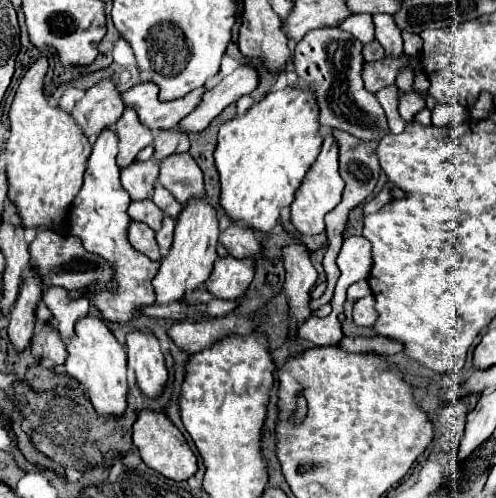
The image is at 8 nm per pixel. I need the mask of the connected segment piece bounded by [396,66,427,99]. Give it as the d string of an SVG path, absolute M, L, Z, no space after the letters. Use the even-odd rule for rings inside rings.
M402 66L402 70L398 72L398 78L396 78L396 86L398 86L398 88L402 88L404 92L406 92L406 90L410 90L410 92L420 94L424 99L427 97L426 92L418 92L418 90L414 88L414 72L412 72L412 68L410 68L410 66Z

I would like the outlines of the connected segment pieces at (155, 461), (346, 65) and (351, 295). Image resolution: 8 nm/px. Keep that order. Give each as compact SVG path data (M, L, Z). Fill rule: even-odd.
M144 410L144 412L140 412L132 430L134 430L132 440L134 440L136 448L140 450L140 456L148 468L160 472L162 476L166 476L168 480L174 480L174 482L188 480L198 472L198 460L196 460L192 448L188 446L182 432L164 414Z
M318 28L308 32L294 48L294 66L300 80L312 90L318 106L318 122L328 128L346 130L360 140L380 140L388 132L386 116L376 96L362 82L362 44L340 28Z
M358 280L358 282L354 282L350 288L348 288L348 294L346 294L346 300L360 300L360 298L364 298L364 296L368 296L368 294L372 294L370 292L370 286L368 286L368 282L366 280Z

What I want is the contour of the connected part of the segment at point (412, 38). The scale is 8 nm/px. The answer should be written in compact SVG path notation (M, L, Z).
M402 31L403 50L408 56L417 56L422 52L423 42L418 34Z

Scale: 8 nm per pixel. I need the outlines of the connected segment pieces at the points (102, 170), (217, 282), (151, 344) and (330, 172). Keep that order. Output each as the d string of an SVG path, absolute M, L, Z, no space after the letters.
M104 130L96 144L92 146L92 154L88 158L84 184L80 192L76 194L70 212L68 212L68 234L82 240L82 246L86 252L96 254L104 258L112 268L112 280L110 288L96 284L90 284L80 290L68 290L68 296L72 300L76 298L88 298L102 320L106 322L132 322L142 312L140 308L154 304L154 290L150 280L158 274L160 262L152 262L148 256L134 250L134 246L128 240L128 206L130 198L126 190L120 184L120 170L116 166L116 154L118 154L118 138L114 130Z
M232 256L218 258L210 278L204 282L206 290L220 300L238 300L254 278L254 262L236 260Z
M132 332L126 336L128 366L136 374L136 384L148 398L158 398L168 382L168 370L160 344L152 332Z
M328 134L324 138L324 144L322 144L322 150L314 162L314 166L310 168L308 176L306 176L306 182L300 186L300 190L296 192L296 200L294 204L290 206L292 210L292 224L294 228L302 234L302 236L316 236L316 234L322 234L326 228L326 222L324 222L324 216L334 210L334 206L338 206L338 202L342 200L342 190L344 190L344 180L340 178L338 174L338 144L336 140Z

